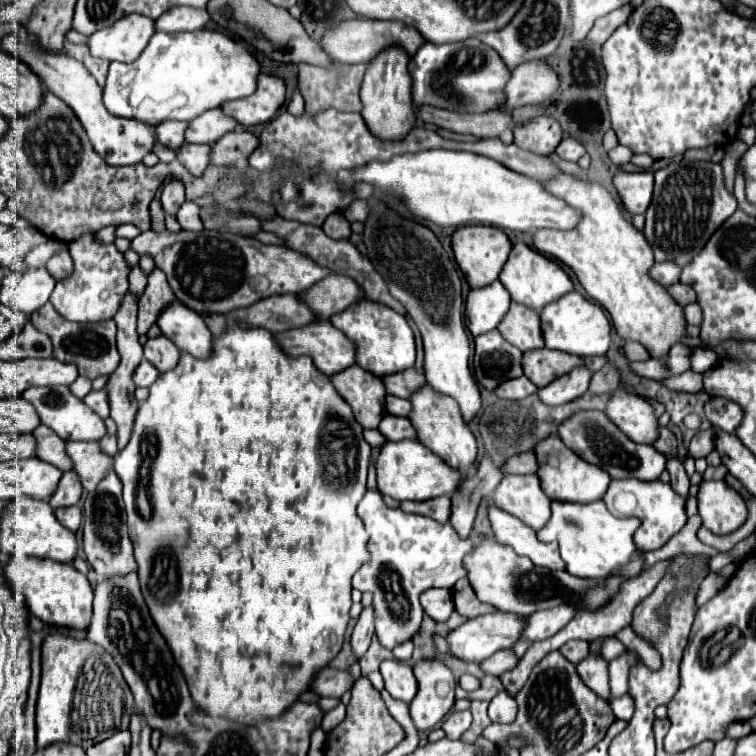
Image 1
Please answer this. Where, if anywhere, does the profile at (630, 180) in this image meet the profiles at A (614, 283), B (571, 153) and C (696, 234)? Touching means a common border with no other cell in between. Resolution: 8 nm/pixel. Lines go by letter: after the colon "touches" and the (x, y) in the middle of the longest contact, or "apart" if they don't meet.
A: touches (620, 205)
B: apart
C: touches (652, 193)

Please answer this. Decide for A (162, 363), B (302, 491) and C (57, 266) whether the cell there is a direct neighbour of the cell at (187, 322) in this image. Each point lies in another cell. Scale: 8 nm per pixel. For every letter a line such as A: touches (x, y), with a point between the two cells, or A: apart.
A: touches (172, 341)
B: touches (200, 358)
C: apart

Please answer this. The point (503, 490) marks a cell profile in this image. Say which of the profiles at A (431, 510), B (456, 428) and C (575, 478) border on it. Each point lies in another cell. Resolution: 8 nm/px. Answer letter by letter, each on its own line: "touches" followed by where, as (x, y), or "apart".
A: apart
B: apart
C: touches (542, 488)

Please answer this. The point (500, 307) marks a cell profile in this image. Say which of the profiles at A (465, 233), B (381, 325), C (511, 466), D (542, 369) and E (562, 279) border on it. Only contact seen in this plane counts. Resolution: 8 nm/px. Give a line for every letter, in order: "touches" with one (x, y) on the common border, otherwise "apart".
A: touches (484, 285)
B: apart
C: apart
D: apart
E: touches (505, 288)

